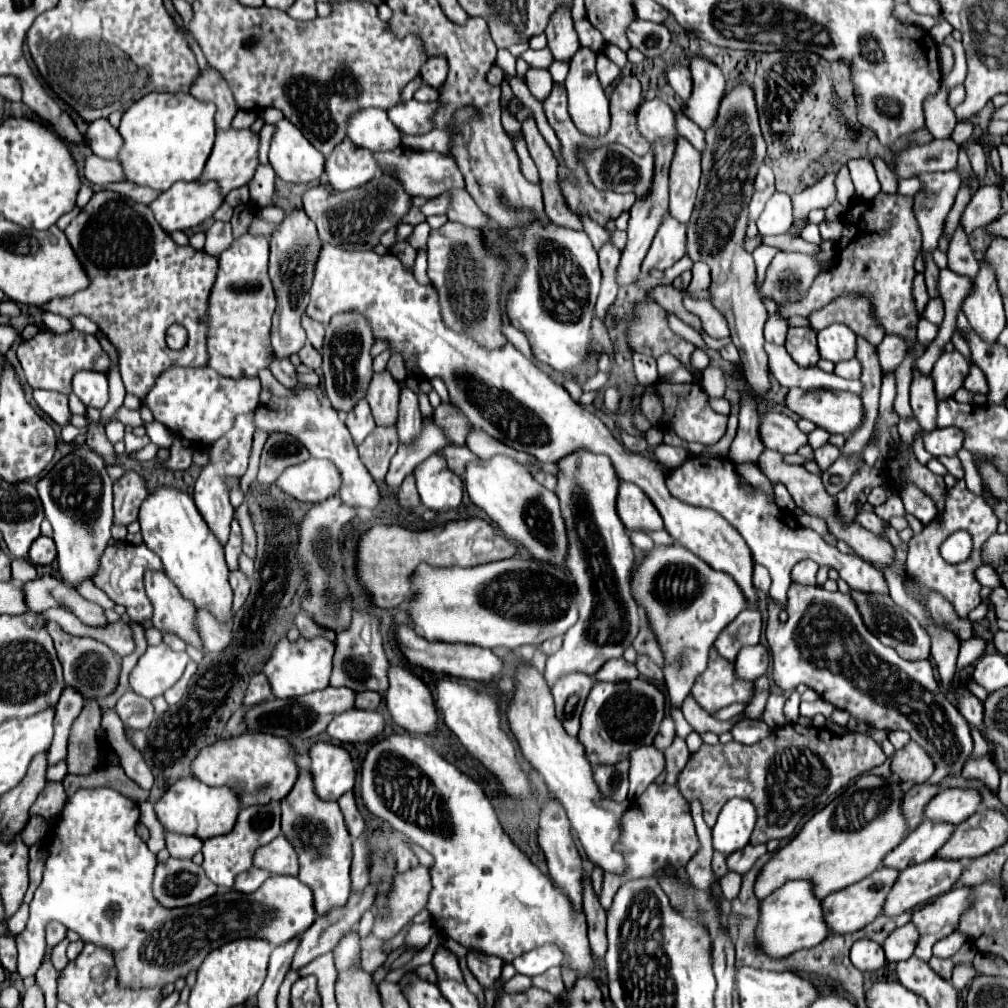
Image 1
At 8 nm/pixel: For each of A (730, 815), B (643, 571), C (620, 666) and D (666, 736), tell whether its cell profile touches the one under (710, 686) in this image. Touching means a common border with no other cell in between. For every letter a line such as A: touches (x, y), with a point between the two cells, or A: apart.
A: apart
B: touches (703, 670)
C: apart
D: apart

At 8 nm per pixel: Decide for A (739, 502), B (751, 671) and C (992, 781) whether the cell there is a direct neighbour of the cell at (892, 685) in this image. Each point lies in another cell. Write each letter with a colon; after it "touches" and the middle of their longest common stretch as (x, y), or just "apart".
A: touches (786, 596)
B: touches (770, 653)
C: touches (964, 764)

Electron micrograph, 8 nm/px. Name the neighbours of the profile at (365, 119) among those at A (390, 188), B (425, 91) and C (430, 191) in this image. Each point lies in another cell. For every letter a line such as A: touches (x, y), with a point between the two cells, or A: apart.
A: apart
B: apart
C: touches (387, 150)

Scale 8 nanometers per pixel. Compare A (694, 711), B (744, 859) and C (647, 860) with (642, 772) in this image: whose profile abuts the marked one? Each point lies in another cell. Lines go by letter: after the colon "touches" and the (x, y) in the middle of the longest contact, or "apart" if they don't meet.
A: apart
B: apart
C: touches (642, 791)

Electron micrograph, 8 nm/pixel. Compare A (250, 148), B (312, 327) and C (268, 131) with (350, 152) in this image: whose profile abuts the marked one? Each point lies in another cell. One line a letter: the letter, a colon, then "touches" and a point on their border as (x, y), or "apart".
A: apart
B: apart
C: apart

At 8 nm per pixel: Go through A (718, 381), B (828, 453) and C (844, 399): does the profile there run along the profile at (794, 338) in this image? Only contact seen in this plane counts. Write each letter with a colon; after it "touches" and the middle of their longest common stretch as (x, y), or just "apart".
A: apart
B: apart
C: apart

